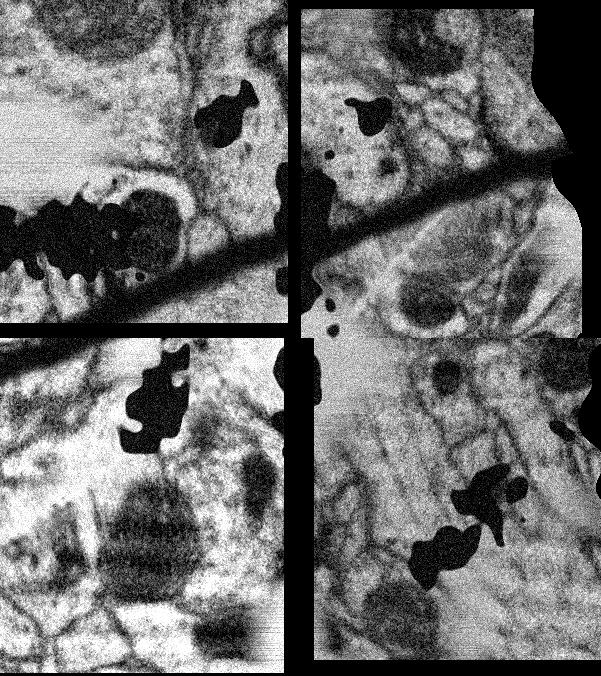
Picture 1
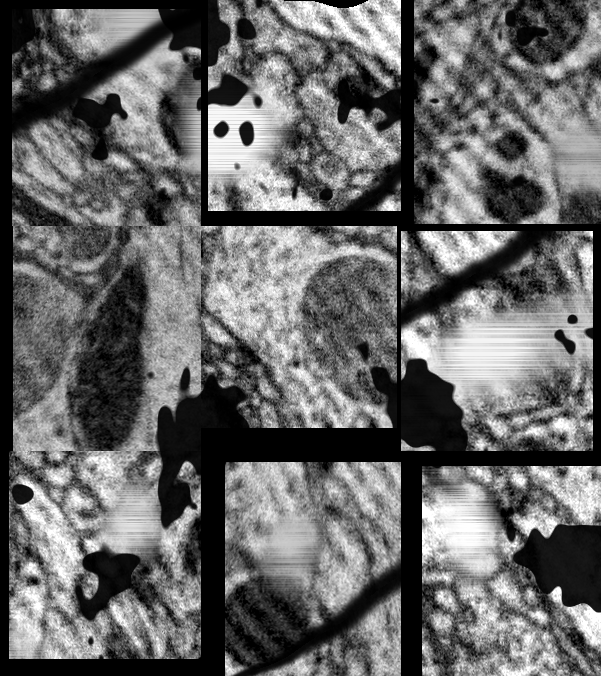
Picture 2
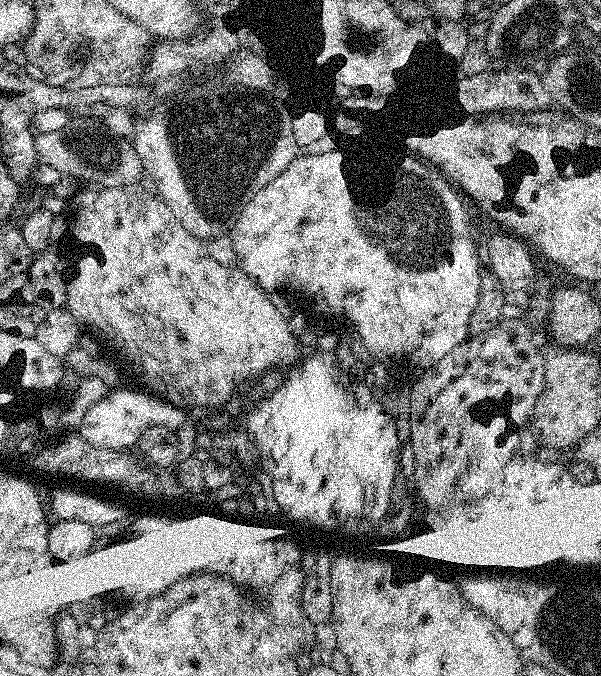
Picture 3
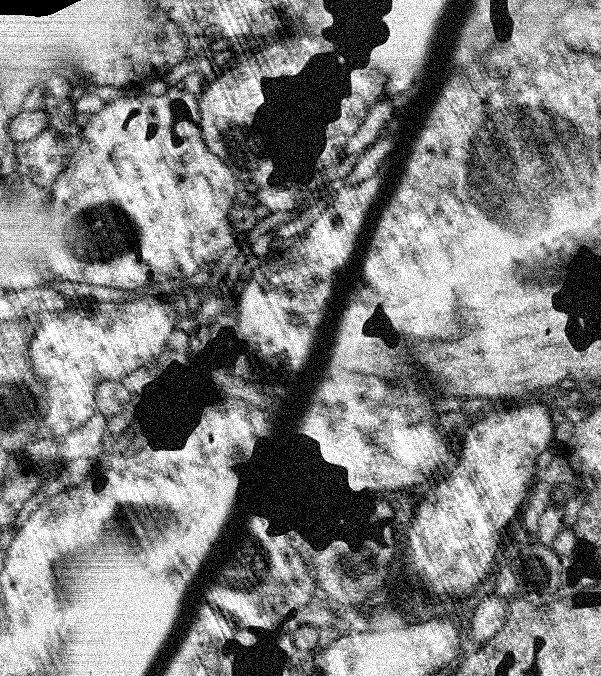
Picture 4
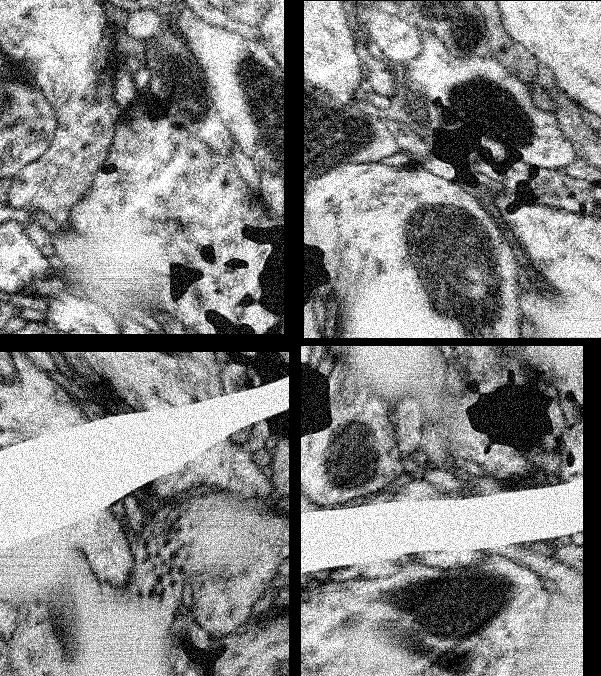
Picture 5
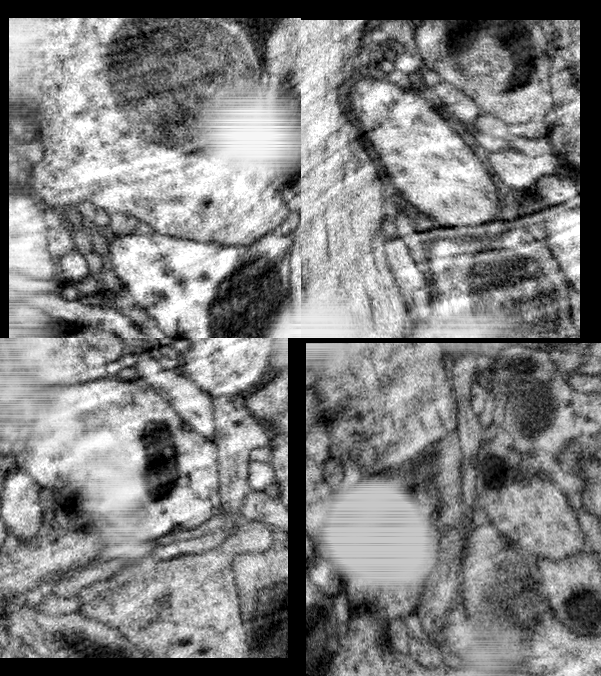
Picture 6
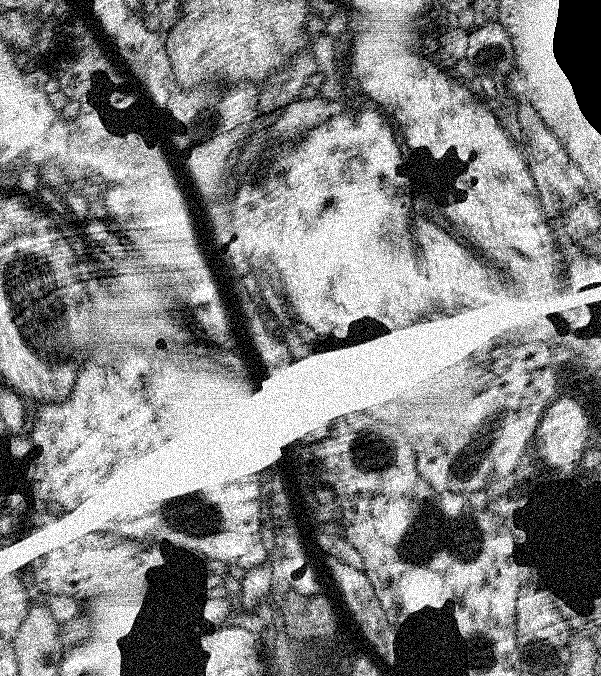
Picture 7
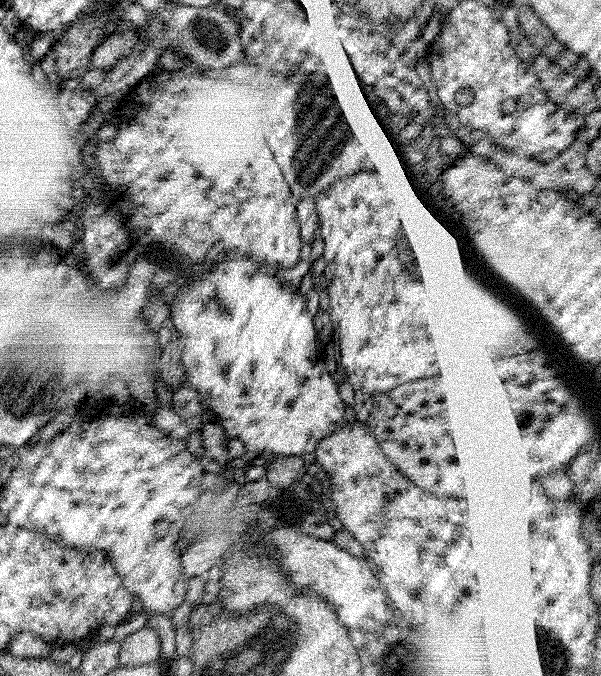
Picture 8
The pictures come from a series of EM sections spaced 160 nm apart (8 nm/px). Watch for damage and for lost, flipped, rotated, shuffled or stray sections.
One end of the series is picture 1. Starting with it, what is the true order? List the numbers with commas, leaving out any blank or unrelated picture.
1, 6, 2, 4, 7, 8, 3, 5

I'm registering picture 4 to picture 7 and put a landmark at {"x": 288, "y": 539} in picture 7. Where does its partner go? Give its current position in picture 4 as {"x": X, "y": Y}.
{"x": 72, "y": 320}

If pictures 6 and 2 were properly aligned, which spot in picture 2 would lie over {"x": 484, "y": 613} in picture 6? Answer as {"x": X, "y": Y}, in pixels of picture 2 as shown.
{"x": 486, "y": 193}

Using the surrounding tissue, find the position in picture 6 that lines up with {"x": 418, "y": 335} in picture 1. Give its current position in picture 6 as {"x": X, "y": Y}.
{"x": 509, "y": 391}

